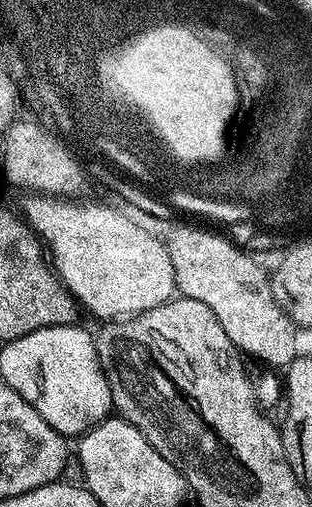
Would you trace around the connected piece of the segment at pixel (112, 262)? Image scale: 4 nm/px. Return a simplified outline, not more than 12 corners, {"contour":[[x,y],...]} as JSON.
{"contour":[[41,193],[24,219],[83,312],[175,298],[169,246],[121,206]]}

